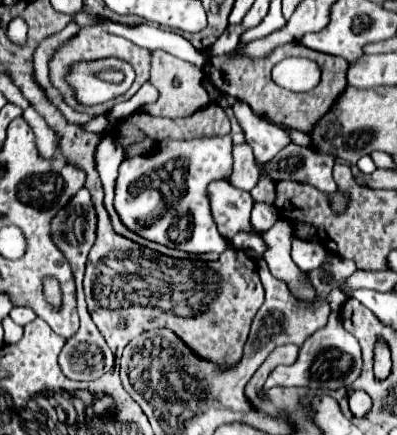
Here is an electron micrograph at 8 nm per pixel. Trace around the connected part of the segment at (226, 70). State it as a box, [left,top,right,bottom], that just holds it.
[205,43,347,131]

